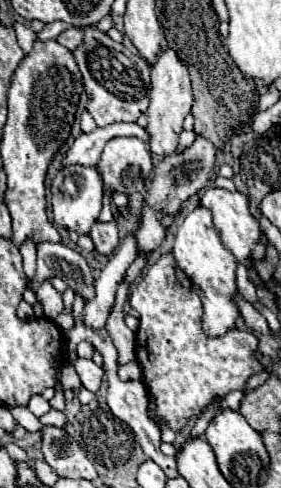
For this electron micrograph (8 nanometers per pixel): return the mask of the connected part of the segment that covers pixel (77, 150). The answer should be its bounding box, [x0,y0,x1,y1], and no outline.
[62,123,150,167]

